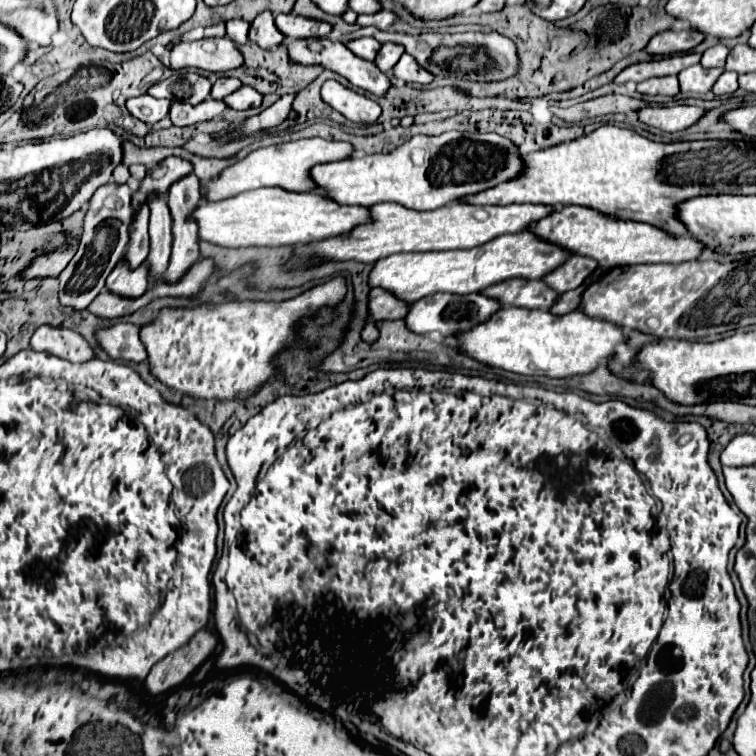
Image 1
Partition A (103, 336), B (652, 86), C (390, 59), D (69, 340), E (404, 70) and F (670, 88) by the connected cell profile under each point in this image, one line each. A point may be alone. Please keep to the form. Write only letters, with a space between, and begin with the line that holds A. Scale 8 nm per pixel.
A
B F
C
D
E

